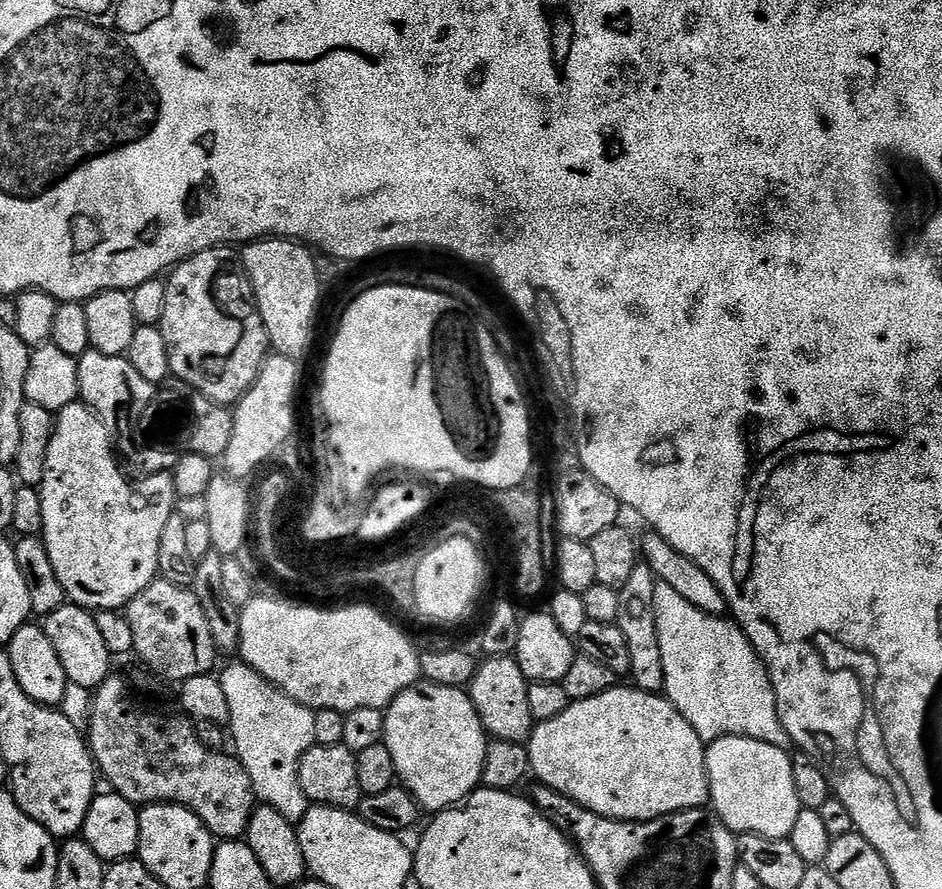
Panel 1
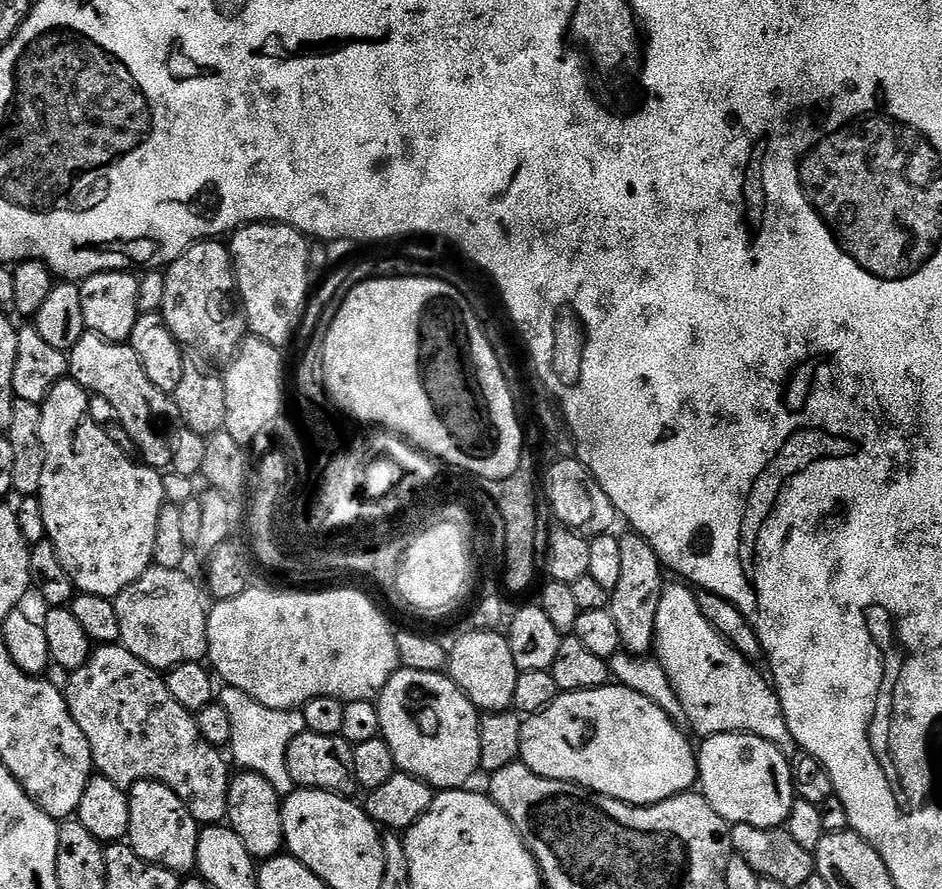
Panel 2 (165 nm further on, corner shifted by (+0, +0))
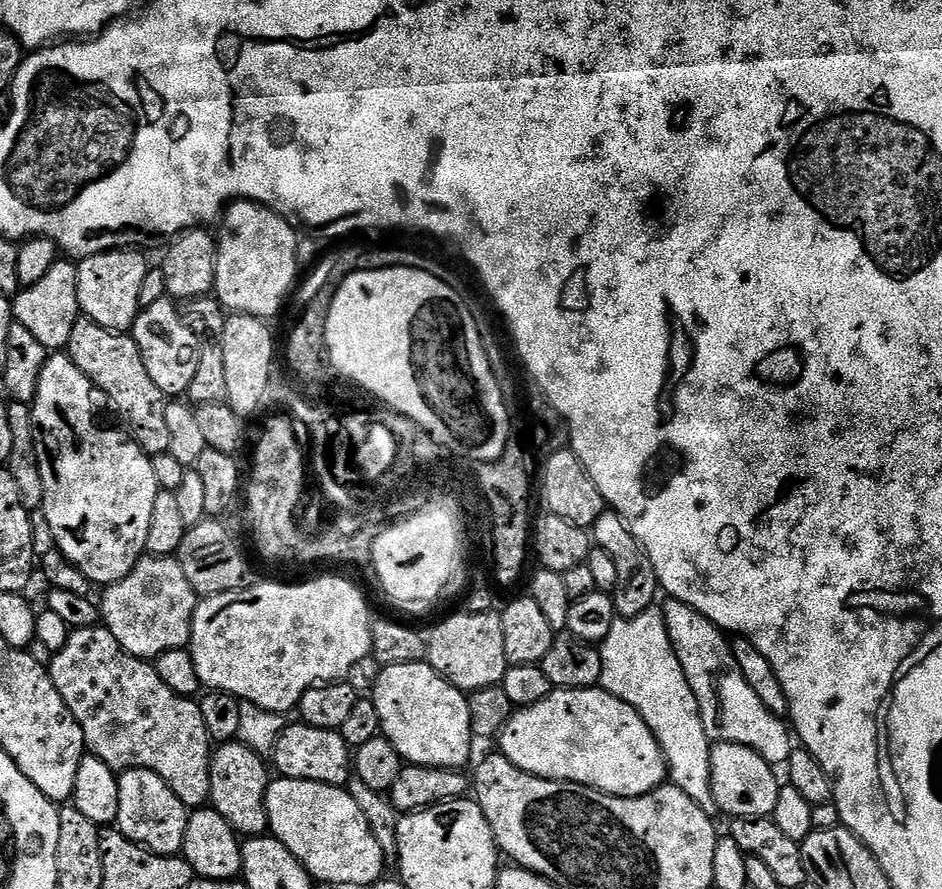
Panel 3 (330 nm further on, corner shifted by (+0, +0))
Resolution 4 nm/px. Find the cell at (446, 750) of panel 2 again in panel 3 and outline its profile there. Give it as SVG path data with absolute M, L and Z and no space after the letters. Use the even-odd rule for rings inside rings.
M427 662L390 664L379 669L376 689L370 692L378 706L380 731L408 764L427 768L463 769L472 756L468 696L440 677Z

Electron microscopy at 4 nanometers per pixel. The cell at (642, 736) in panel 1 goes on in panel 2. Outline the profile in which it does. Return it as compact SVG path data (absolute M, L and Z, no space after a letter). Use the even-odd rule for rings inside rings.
M609 682L603 688L594 690L582 690L581 692L561 692L556 700L546 710L538 714L527 717L522 726L522 750L520 751L520 760L527 768L534 770L542 778L551 780L565 780L571 784L577 784L579 788L586 788L590 792L596 792L599 796L609 796L615 800L621 800L627 804L657 804L666 798L674 798L683 792L691 792L698 784L698 752L690 741L684 737L685 729L681 725L668 717L666 710L654 706L646 694L638 694L634 690L625 688L623 684Z

